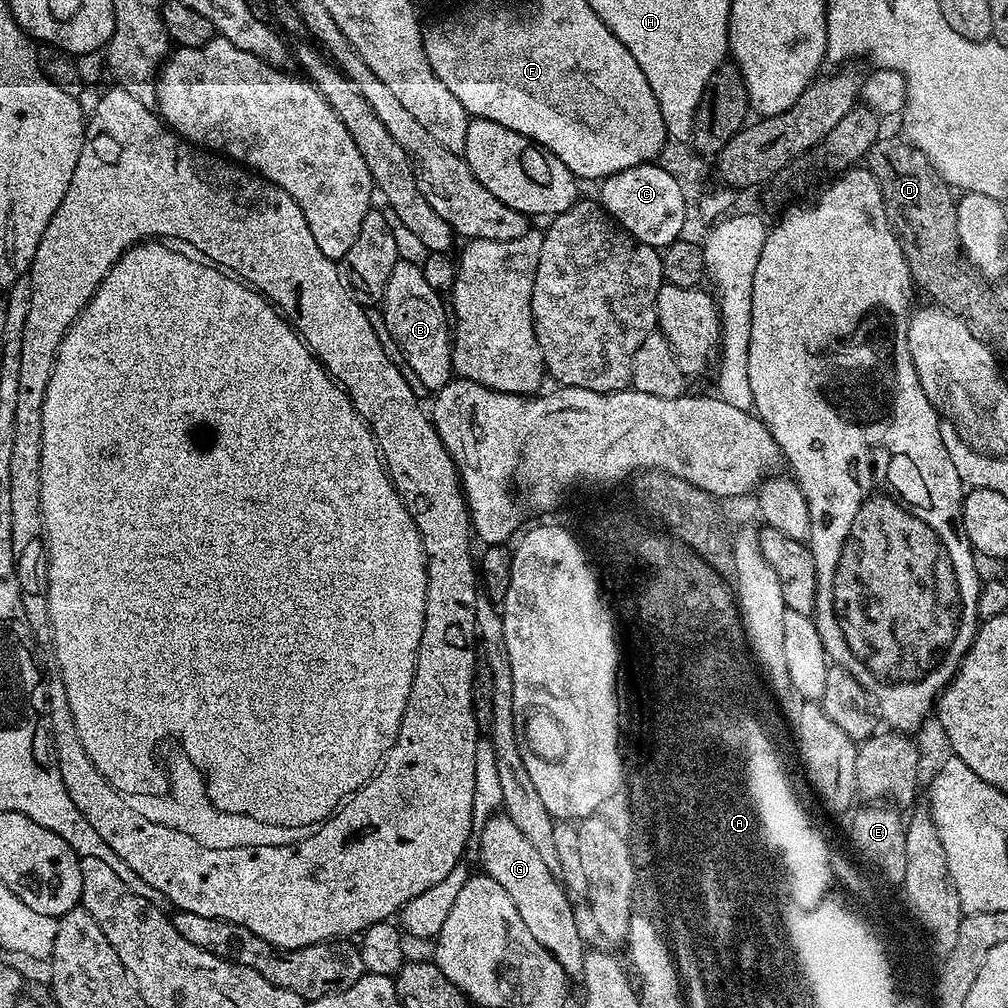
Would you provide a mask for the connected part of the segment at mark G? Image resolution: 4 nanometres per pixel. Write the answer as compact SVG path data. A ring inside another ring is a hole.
M507 814L491 816L479 829L478 840L479 836L480 860L484 863L483 871L490 878L494 878L494 882L498 882L498 886L502 886L506 894L510 894L510 899L513 900L514 906L518 906L518 914L522 914L522 922L526 922L530 934L538 938L540 945L558 961L567 976L579 977L586 945L584 945L584 936L576 925L576 912L571 904L573 901L563 883L558 879L557 873L550 866L546 866L546 862L542 862L542 854L538 854L538 850L530 844L530 838L526 838L526 834L522 834L522 830L514 826L514 822Z

